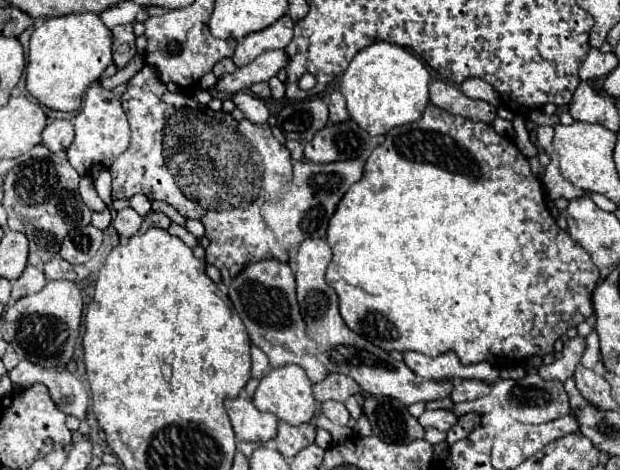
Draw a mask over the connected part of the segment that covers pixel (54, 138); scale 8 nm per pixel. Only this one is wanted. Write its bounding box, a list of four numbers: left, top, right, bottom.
[42,119,72,151]

